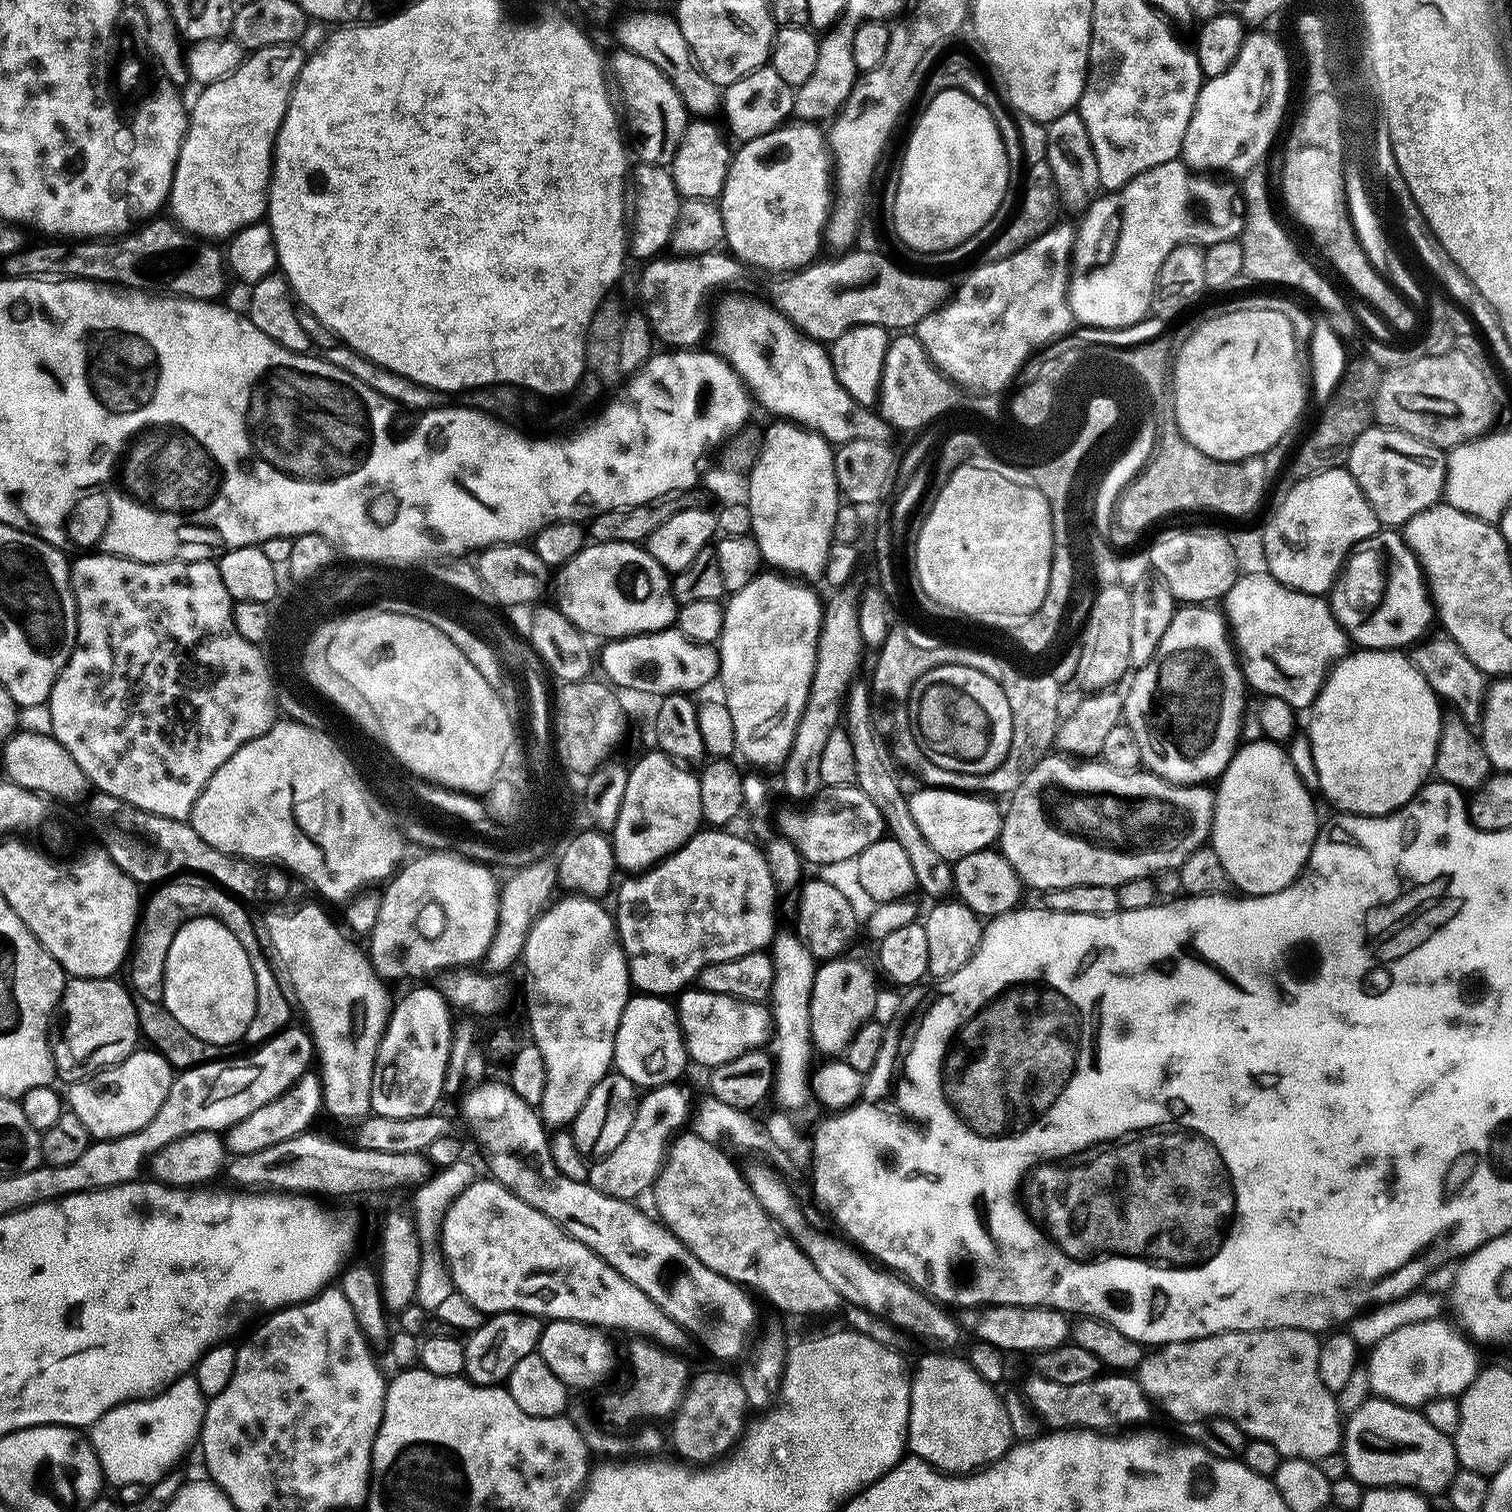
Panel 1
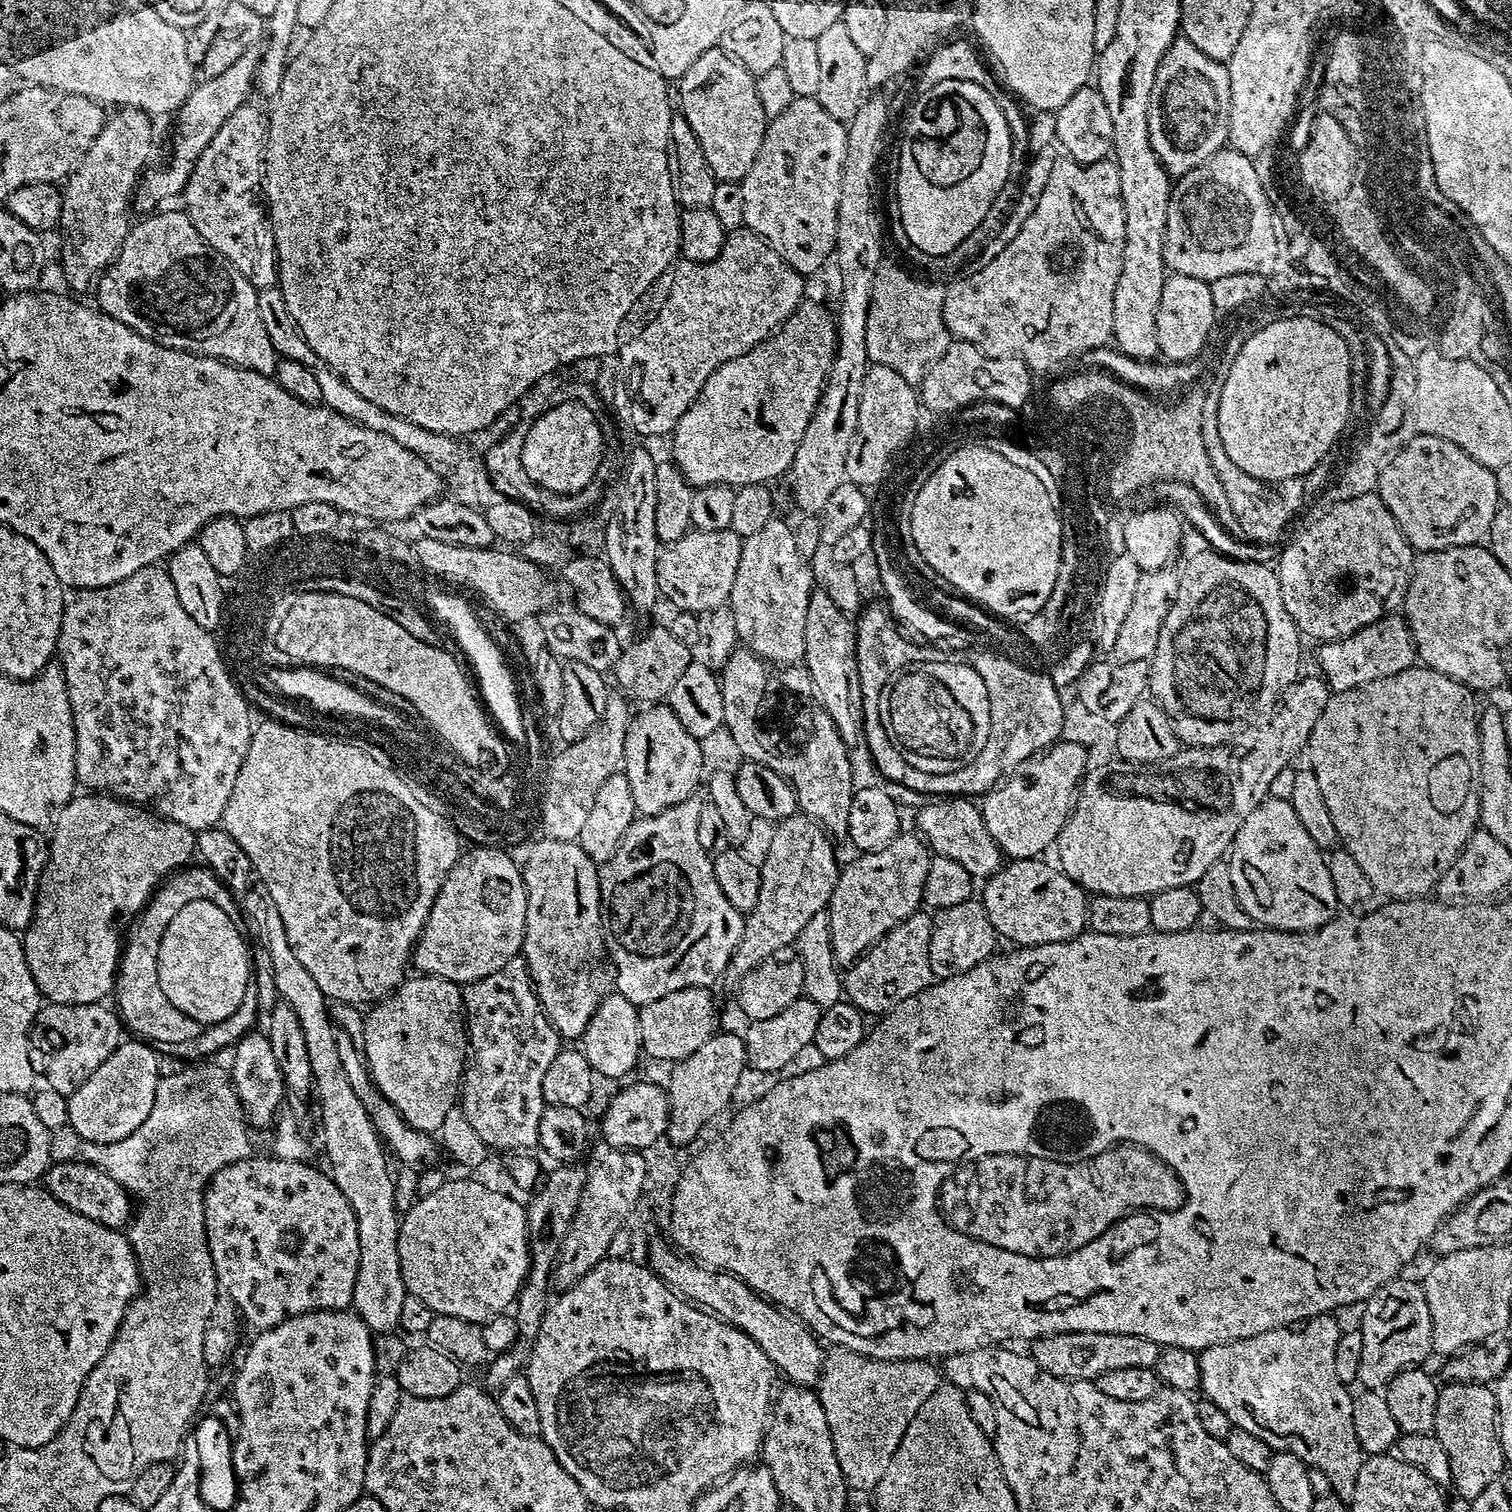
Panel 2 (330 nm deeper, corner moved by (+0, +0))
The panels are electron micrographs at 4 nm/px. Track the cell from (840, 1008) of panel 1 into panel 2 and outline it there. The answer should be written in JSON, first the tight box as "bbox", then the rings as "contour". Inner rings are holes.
{"bbox":[827,834,933,966],"contour":[[[901,834],[877,852],[865,852],[857,855],[853,864],[843,865],[837,875],[836,888],[828,901],[827,913],[830,918],[830,938],[832,939],[833,958],[840,966],[851,966],[880,941],[886,933],[894,930],[906,918],[910,918],[921,907],[927,875],[930,874],[933,853],[919,835]]]}

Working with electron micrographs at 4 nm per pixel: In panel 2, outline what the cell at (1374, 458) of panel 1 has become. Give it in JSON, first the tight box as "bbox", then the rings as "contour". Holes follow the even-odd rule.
{"bbox":[1378,434,1502,553],"contour":[[[1423,434],[1416,435],[1381,467],[1378,495],[1417,553],[1479,545],[1502,504],[1493,469],[1470,458],[1454,442]]]}

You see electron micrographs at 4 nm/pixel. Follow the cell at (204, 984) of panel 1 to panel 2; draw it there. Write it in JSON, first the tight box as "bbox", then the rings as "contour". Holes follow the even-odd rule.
{"bbox":[158,900,253,1026],"contour":[[[199,900],[183,908],[174,922],[166,926],[166,934],[162,934],[158,950],[158,982],[162,986],[162,994],[170,998],[179,1012],[194,1018],[201,1026],[211,1026],[230,1018],[230,1014],[242,1006],[246,986],[253,979],[252,964],[248,961],[248,944],[244,941],[245,933],[236,929],[236,922],[214,902]]]}

